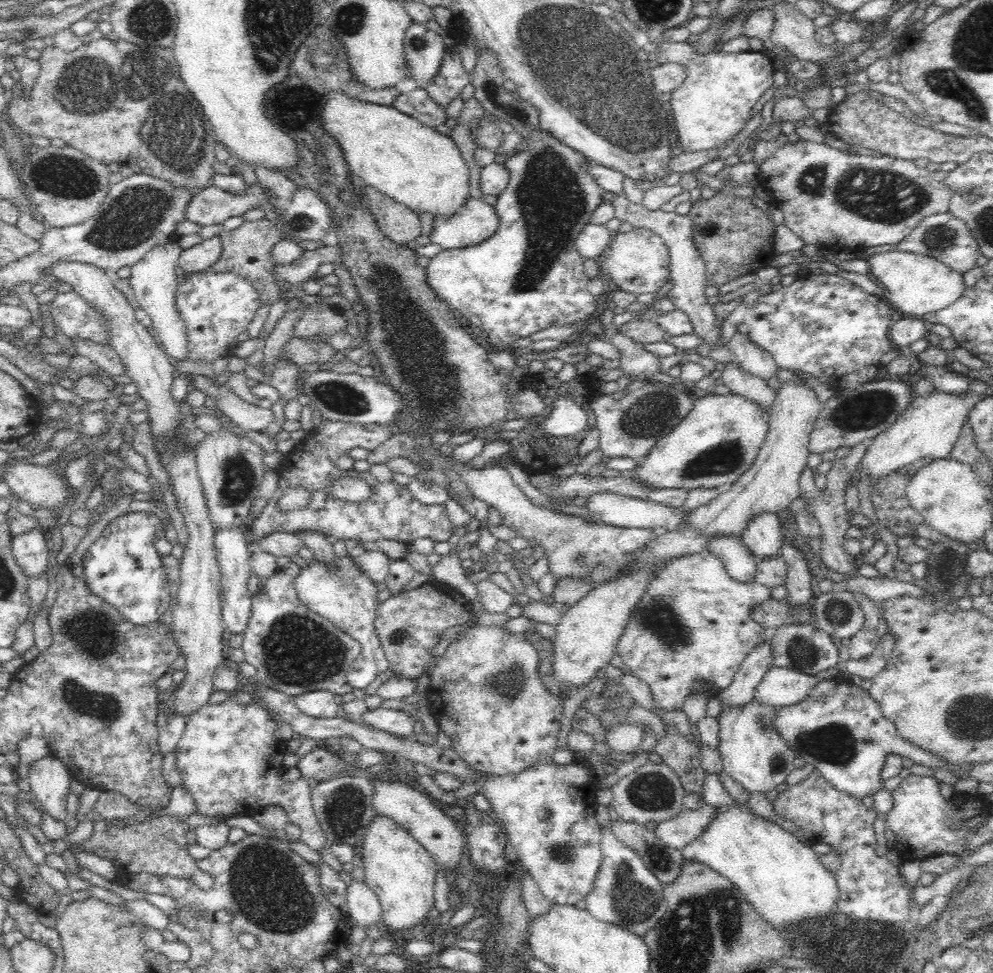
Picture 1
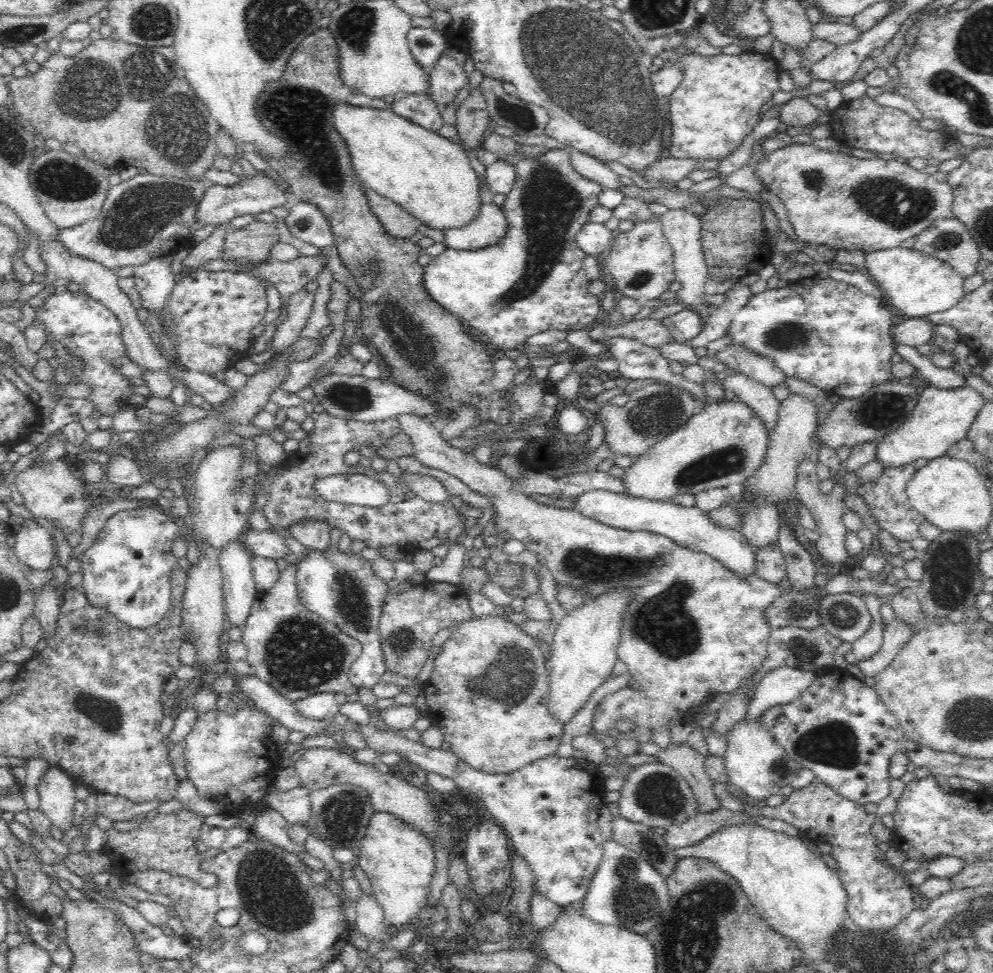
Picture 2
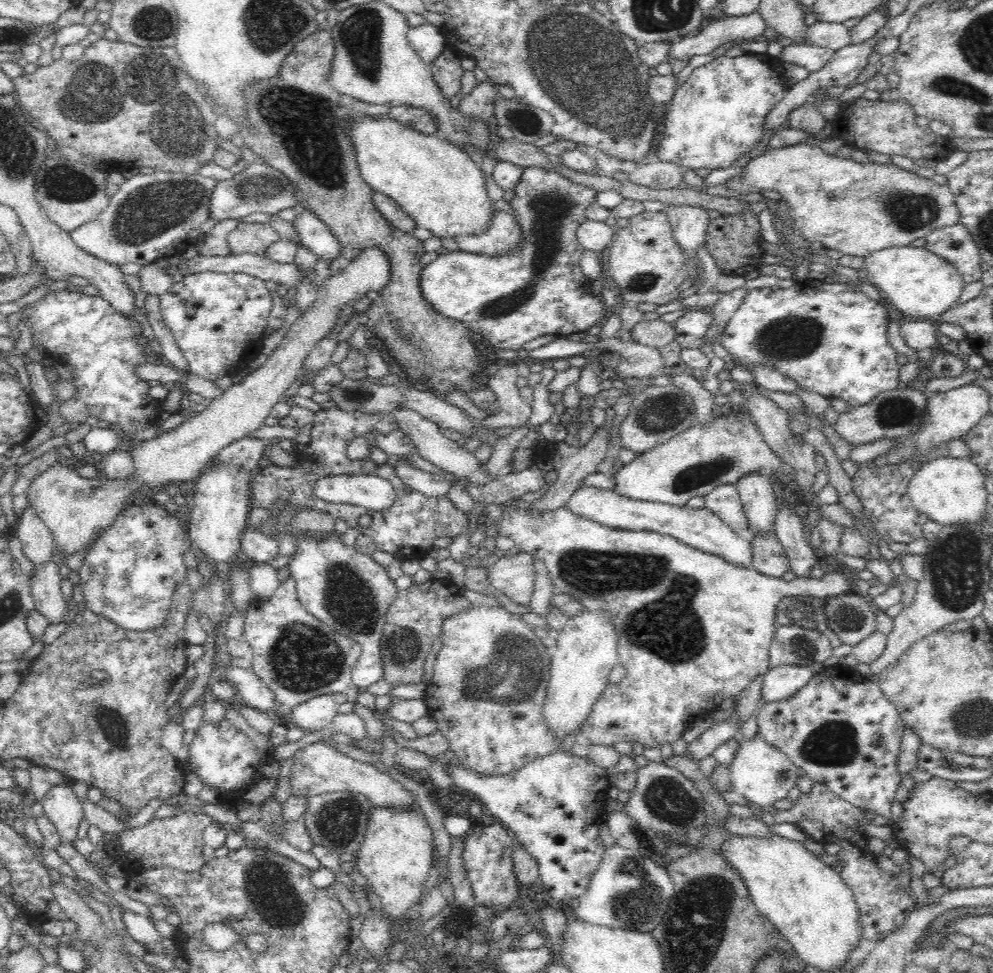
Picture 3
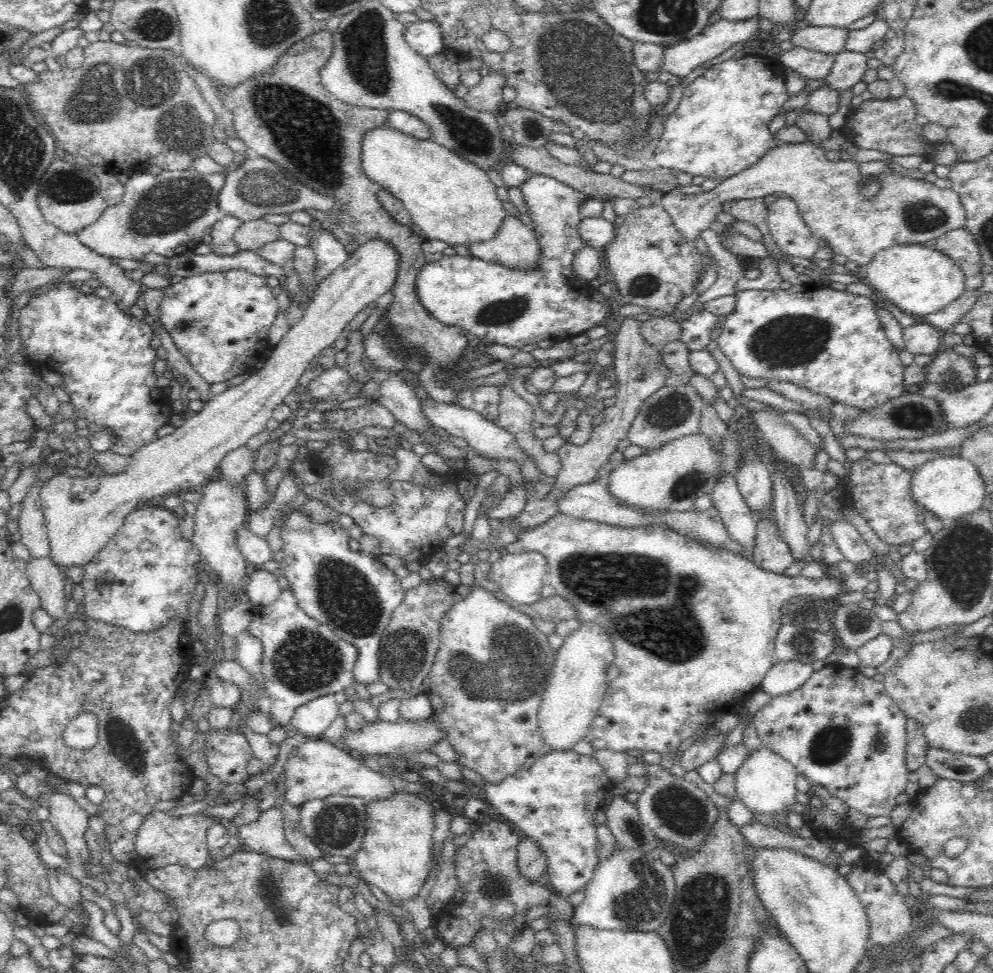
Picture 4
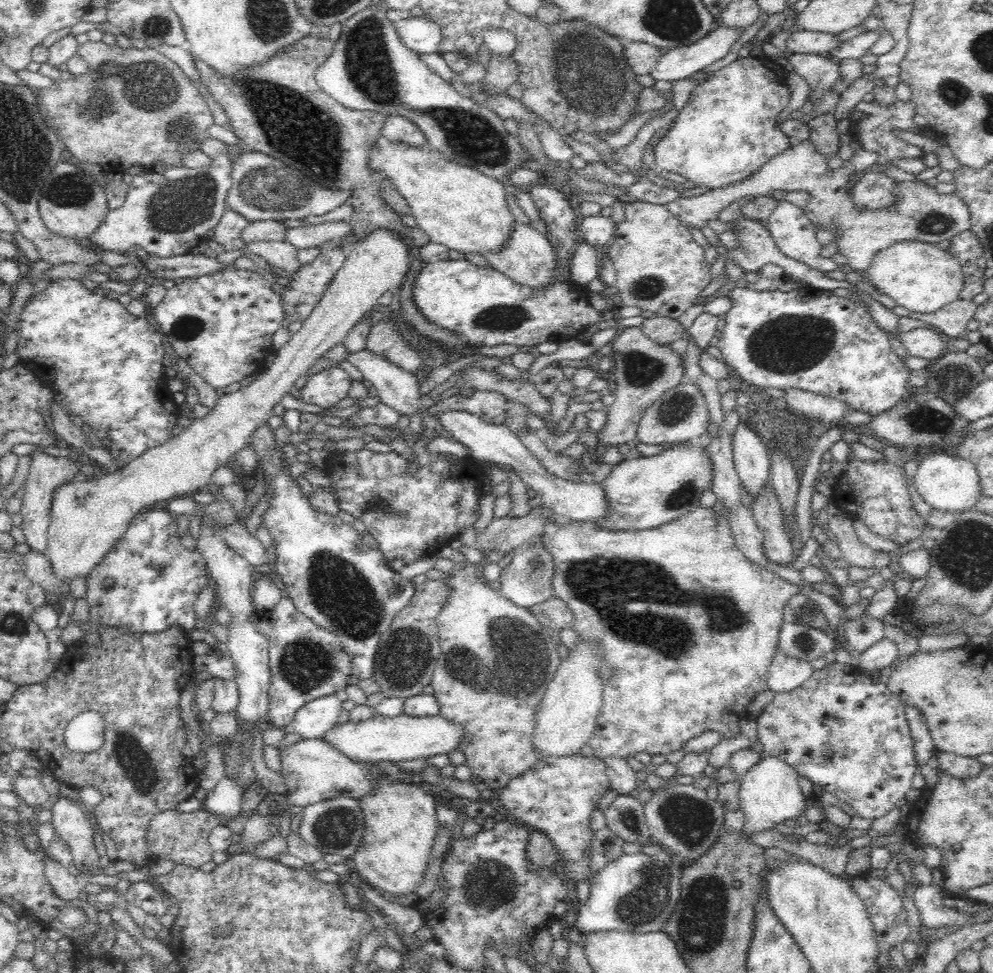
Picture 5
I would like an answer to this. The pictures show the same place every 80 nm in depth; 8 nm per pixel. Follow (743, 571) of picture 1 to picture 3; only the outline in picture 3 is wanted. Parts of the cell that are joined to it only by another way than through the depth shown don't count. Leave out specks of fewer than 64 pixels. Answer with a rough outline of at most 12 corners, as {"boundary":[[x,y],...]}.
{"boundary":[[580,486],[564,507],[622,530],[653,530],[734,564],[752,547],[711,510]]}

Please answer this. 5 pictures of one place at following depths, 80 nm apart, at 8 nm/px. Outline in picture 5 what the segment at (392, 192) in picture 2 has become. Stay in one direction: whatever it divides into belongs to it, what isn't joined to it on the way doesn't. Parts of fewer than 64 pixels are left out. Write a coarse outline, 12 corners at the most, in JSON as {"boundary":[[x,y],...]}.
{"boundary":[[382,136],[390,178],[431,242],[504,252],[504,182]]}

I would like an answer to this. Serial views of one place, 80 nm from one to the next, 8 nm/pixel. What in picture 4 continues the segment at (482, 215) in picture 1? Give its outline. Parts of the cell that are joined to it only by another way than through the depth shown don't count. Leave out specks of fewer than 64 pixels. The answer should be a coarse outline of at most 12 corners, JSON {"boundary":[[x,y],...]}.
{"boundary":[[512,216],[491,240],[469,246],[475,258],[517,272],[542,262],[537,234]]}

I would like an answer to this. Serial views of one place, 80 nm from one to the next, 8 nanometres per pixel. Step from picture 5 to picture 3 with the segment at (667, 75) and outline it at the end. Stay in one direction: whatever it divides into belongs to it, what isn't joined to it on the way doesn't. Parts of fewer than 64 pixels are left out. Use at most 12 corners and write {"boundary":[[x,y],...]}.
{"boundary":[[757,10],[707,21],[671,43],[665,61],[710,56],[730,42],[762,39]]}

